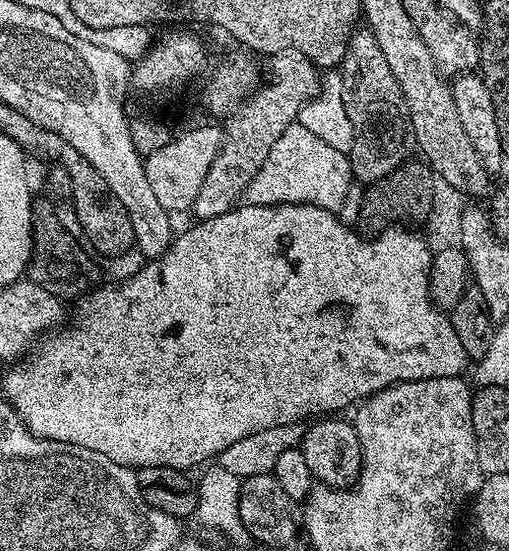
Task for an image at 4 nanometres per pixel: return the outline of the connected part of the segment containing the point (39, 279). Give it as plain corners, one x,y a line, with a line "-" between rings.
36,196
32,199
32,258
26,271
27,281
46,288
46,292
58,299
79,299
101,281
100,270
95,262
97,259
85,249
76,234
62,228
62,217
59,213
56,214
57,203
51,197
43,197

